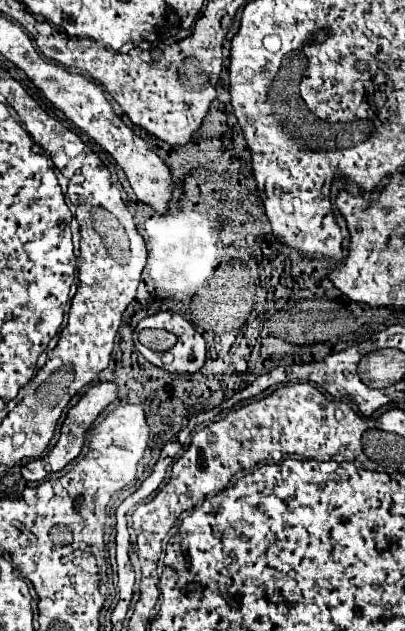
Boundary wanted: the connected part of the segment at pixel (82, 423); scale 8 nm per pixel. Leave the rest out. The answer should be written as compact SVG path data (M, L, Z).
M98 382L96 386L90 386L88 392L80 398L80 402L78 402L72 410L68 410L56 446L54 446L48 454L43 454L40 458L33 459L22 466L22 470L20 470L22 476L24 476L26 480L30 480L30 482L40 482L40 480L44 480L50 472L60 472L68 462L72 462L72 460L82 452L82 446L84 446L84 442L86 442L86 432L90 430L92 422L98 418L98 414L100 414L112 400L116 400L116 384L114 384L114 382Z

